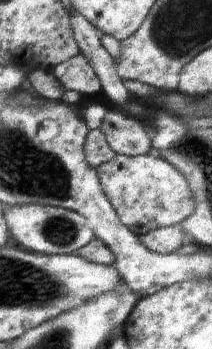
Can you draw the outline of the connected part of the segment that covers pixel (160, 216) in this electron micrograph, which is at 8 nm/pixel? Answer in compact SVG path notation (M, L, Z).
M115 155L97 167L96 174L119 218L138 236L160 227L179 226L196 210L196 202L184 174L162 157Z

